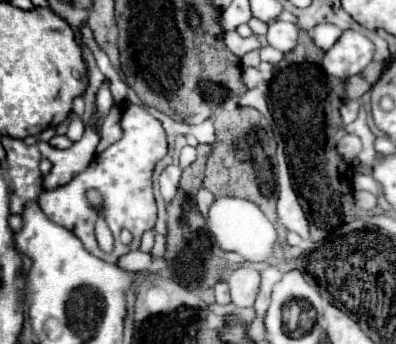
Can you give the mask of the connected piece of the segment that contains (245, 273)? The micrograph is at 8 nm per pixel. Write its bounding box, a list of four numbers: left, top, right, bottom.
[227,268,259,308]

